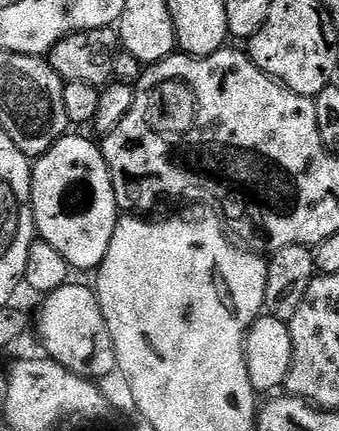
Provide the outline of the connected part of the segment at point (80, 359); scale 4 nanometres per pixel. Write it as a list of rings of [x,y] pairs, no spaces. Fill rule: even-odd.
[[[91,285],[63,286],[47,295],[43,302],[44,307],[40,310],[38,337],[51,361],[65,366],[70,373],[81,379],[99,380],[117,369],[116,349],[106,320],[102,316],[102,308],[96,299],[95,289]]]

